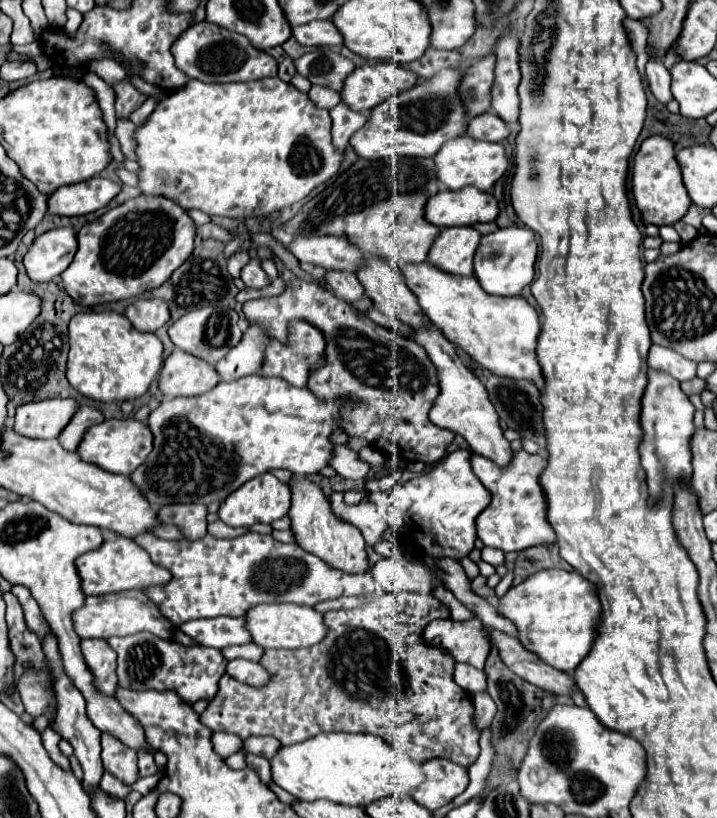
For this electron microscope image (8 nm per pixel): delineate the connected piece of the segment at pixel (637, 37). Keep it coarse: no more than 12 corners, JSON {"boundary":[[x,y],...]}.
{"boundary":[[629,17],[623,26],[637,53],[637,67],[645,77],[646,52],[648,30]]}

